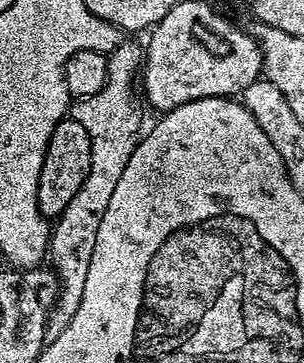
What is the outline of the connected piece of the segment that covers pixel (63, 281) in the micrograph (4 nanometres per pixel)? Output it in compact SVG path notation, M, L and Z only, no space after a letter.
M125 38L122 39L121 45L107 56L107 82L103 86L103 90L99 90L99 94L91 94L90 96L83 96L74 99L71 104L71 119L75 122L79 122L79 126L83 126L83 130L87 130L87 134L91 138L91 170L87 174L87 182L83 182L83 186L79 186L79 194L75 194L75 198L71 198L71 202L67 202L67 206L61 212L60 216L56 217L55 223L52 225L49 233L49 250L47 253L48 259L53 259L51 264L52 271L57 274L57 283L59 285L59 291L57 293L57 303L55 310L49 313L49 324L45 328L46 337L52 338L63 334L63 330L67 330L67 322L71 322L71 318L75 314L75 310L79 310L79 302L83 298L83 285L87 282L87 270L91 267L91 253L95 250L95 234L99 234L99 222L103 222L103 213L107 211L107 202L111 202L111 194L115 191L115 186L119 183L119 177L123 174L123 169L127 167L127 162L131 162L131 154L137 149L137 142L143 135L143 127L141 128L141 108L137 105L137 96L139 100L139 92L133 89L133 83L138 83L139 71L143 64L143 48L139 43L136 44L136 39Z

